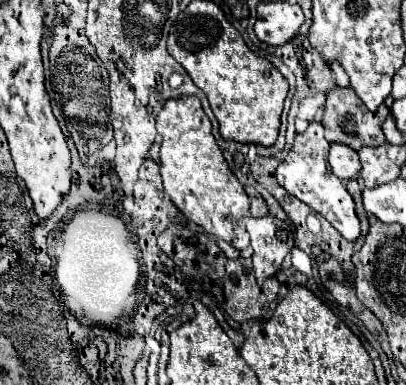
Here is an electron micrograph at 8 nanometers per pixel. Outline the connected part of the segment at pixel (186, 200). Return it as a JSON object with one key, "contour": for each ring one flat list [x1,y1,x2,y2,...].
{"contour":[[194,95,168,99,156,117,156,129,162,135,160,173,166,195,190,221,232,243,234,227,250,217,250,199,216,145,200,99]]}

